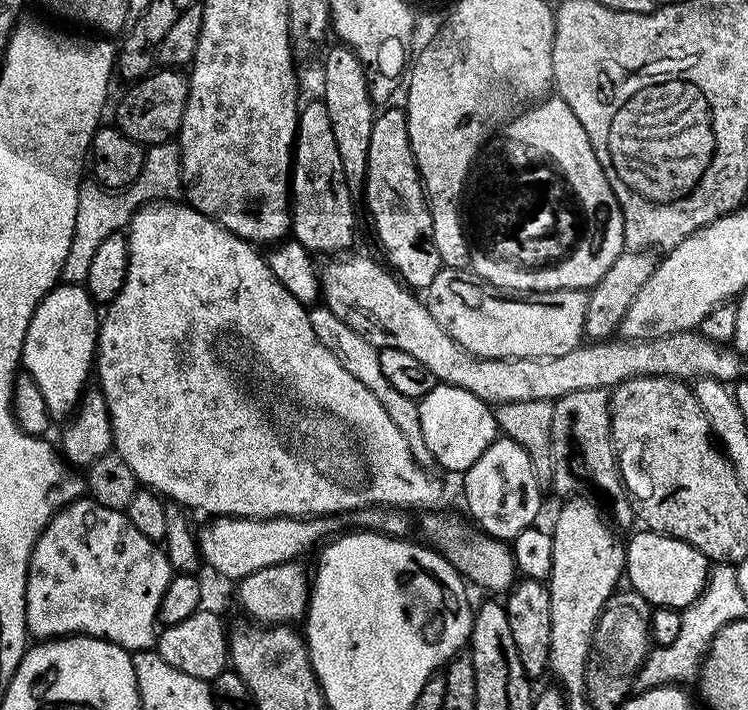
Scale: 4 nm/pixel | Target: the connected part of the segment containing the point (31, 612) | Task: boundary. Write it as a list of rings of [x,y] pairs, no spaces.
[[[91,498],[61,508],[45,526],[32,551],[26,582],[26,626],[29,637],[43,642],[69,636],[93,636],[122,646],[128,652],[146,652],[158,639],[162,594],[174,569],[157,541],[138,534],[124,512],[110,510]]]

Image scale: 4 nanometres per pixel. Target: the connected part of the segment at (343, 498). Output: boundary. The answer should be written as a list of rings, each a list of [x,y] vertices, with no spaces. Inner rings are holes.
[[[184,202],[149,203],[132,215],[132,221],[127,226],[126,235],[128,238],[126,282],[122,282],[122,290],[118,294],[118,298],[114,298],[111,304],[103,309],[102,315],[99,317],[94,376],[95,379],[100,379],[98,387],[100,393],[106,398],[106,406],[108,407],[110,422],[112,423],[114,451],[123,458],[126,466],[130,466],[130,470],[134,470],[137,481],[145,489],[151,490],[161,497],[179,504],[185,509],[191,510],[191,508],[197,508],[200,512],[208,512],[207,515],[209,517],[245,516],[255,520],[265,520],[275,516],[298,516],[301,518],[306,516],[338,516],[349,512],[356,512],[359,508],[395,508],[397,510],[409,510],[408,508],[439,509],[436,507],[439,506],[440,499],[444,496],[443,486],[428,473],[429,469],[427,467],[421,466],[413,458],[408,440],[402,438],[402,430],[398,430],[398,426],[394,426],[394,422],[391,421],[390,414],[386,414],[386,408],[382,406],[382,402],[378,402],[378,398],[374,398],[374,394],[370,394],[370,390],[366,390],[366,386],[362,386],[362,382],[358,382],[358,378],[354,378],[354,374],[348,373],[342,367],[342,362],[338,362],[338,358],[334,358],[334,354],[330,354],[330,350],[326,346],[322,346],[322,342],[318,342],[318,334],[314,334],[314,326],[310,326],[309,309],[305,305],[300,304],[298,298],[294,298],[294,294],[290,294],[290,290],[286,290],[286,286],[282,286],[278,282],[278,278],[274,278],[267,259],[261,253],[259,256],[256,253],[259,251],[253,245],[243,240],[242,237],[226,231],[221,224],[217,224],[209,216],[202,215],[202,213]]]

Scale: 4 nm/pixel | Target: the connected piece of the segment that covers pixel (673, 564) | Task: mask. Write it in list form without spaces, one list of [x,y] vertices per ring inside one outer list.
[[[651,530],[639,531],[626,540],[626,580],[632,583],[631,591],[642,594],[642,598],[658,608],[690,607],[708,584],[709,560],[702,550],[694,550],[694,546],[678,538]]]

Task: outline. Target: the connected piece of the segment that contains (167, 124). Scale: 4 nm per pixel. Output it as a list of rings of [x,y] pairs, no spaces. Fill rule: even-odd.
[[[171,66],[159,70],[153,70],[143,80],[133,83],[129,87],[132,89],[116,104],[115,127],[126,134],[126,138],[145,146],[169,143],[179,133],[182,114],[186,114],[187,75]]]

